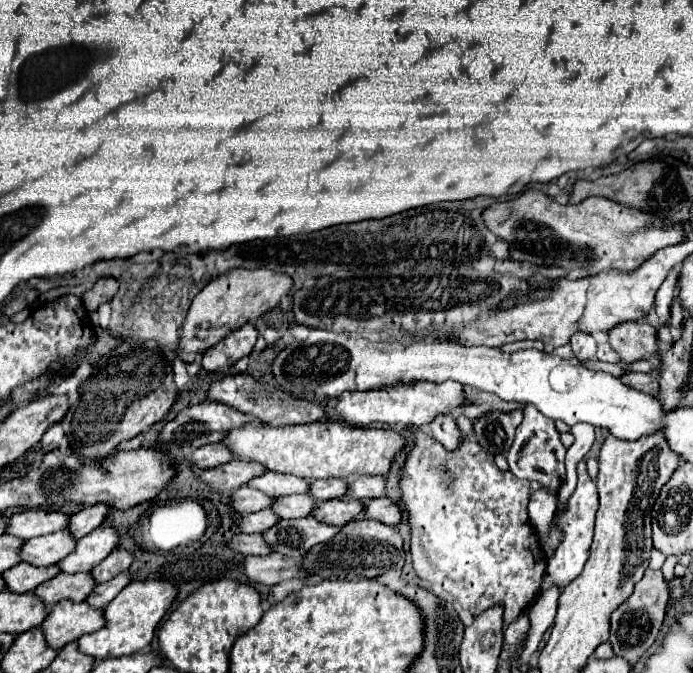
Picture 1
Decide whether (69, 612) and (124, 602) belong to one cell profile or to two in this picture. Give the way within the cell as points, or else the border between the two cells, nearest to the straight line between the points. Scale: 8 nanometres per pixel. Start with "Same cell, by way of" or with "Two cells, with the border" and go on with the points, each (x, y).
Two cells, with the border (77, 641), (80, 636), (97, 632), (102, 628), (105, 624), (105, 621), (103, 621), (103, 609)

